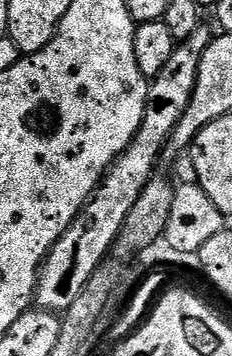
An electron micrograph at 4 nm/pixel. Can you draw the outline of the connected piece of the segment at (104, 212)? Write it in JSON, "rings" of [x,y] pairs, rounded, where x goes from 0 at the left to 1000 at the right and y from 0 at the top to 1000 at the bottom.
{"rings":[[[849,79],[823,107],[759,126],[703,197],[651,225],[634,309],[565,410],[547,410],[547,421],[530,421],[522,441],[470,469],[431,522],[401,537],[401,553],[349,581],[349,596],[237,680],[237,691],[220,691],[159,775],[151,854],[172,874],[233,882],[293,876],[306,860],[323,860],[323,837],[358,826],[375,792],[457,739],[466,719],[453,716],[491,705],[504,660],[547,624],[547,601],[565,601],[582,567],[599,567],[599,545],[616,545],[647,506],[664,503],[677,447],[698,447],[716,399],[737,388],[754,354],[772,354],[772,331],[789,331],[789,309],[806,309],[823,264],[841,264],[858,174],[909,110],[909,90],[892,79]]]}

